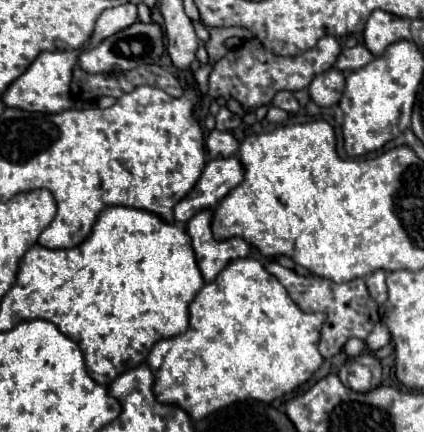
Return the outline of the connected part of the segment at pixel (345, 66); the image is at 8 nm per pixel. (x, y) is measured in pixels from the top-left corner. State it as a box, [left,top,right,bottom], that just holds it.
[334,44,374,72]

